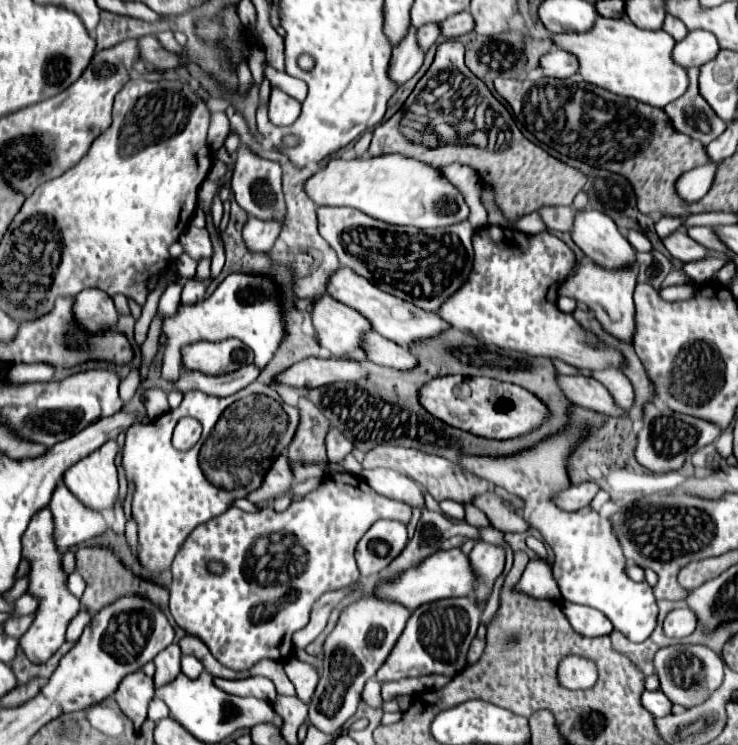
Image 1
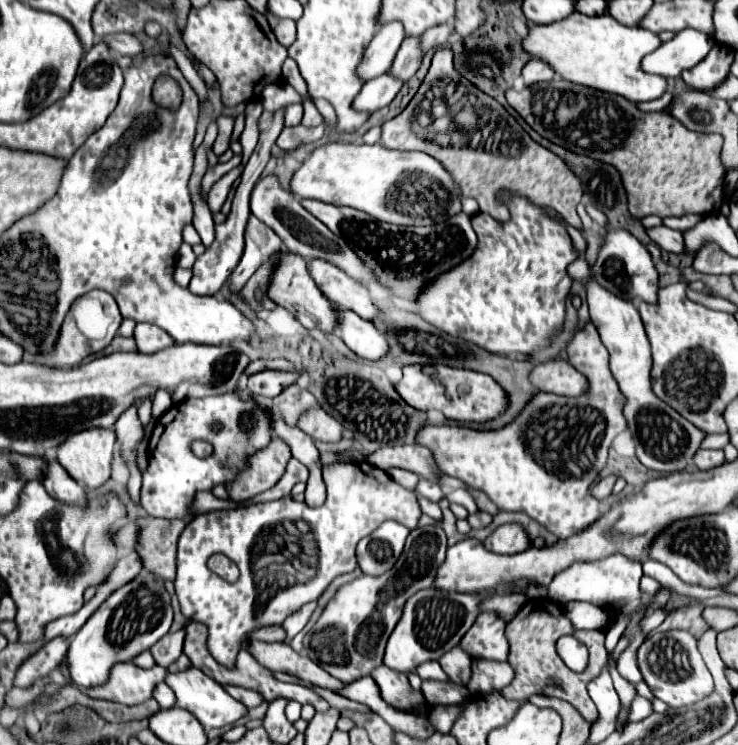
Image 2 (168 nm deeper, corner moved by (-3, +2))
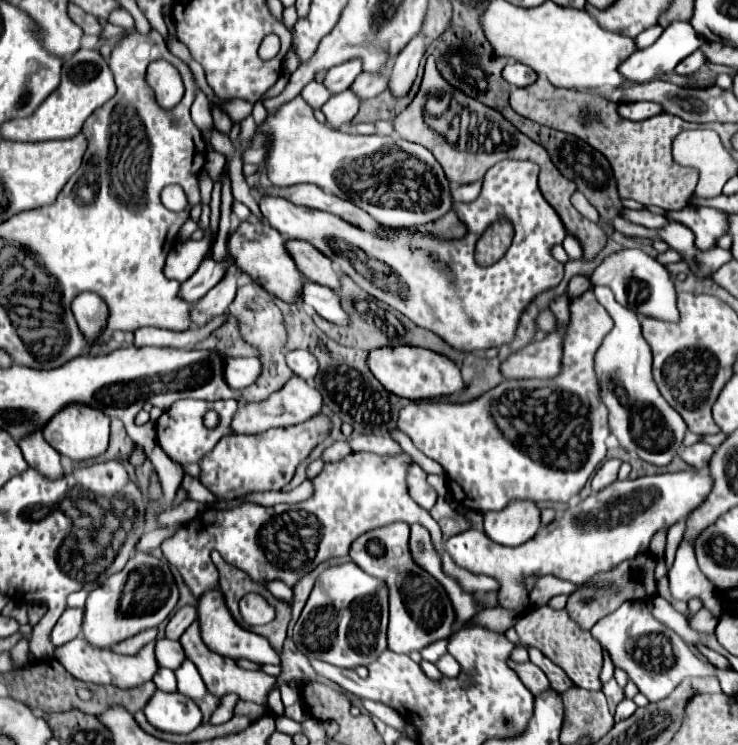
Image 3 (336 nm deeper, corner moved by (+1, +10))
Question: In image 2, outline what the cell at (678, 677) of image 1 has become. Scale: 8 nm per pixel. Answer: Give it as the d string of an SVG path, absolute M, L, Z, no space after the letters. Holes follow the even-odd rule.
M683 630L657 632L651 638L645 638L645 642L637 648L637 666L653 696L663 700L669 708L691 706L713 690L713 676L697 650L697 640Z

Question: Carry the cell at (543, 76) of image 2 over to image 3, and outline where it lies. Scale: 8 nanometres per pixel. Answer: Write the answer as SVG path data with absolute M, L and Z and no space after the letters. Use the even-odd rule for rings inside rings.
M513 62L513 64L507 64L505 70L503 70L503 78L509 82L509 84L515 84L515 86L529 86L537 80L537 72L533 72L529 66L523 66L521 62Z

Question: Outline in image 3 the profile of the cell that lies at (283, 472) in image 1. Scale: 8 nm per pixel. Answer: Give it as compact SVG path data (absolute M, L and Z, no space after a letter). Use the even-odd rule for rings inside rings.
M323 414L311 418L309 422L287 426L287 428L269 428L253 436L229 436L221 438L217 446L201 462L201 482L217 496L233 500L253 490L281 490L295 474L295 468L309 452L329 436L331 424Z

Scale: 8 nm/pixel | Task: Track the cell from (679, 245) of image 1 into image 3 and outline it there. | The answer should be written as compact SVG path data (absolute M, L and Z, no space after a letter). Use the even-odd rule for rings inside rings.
M623 210L623 218L627 218L633 224L653 228L653 230L659 230L659 228L663 228L667 224L665 216L657 216L657 214L649 212L649 210Z

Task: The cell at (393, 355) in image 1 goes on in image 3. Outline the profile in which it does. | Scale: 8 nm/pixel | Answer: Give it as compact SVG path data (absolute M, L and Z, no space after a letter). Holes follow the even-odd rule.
M305 282L305 292L301 294L303 302L313 306L317 310L317 314L337 326L351 326L351 318L349 314L343 310L339 296L325 288L325 286L317 286L315 282Z

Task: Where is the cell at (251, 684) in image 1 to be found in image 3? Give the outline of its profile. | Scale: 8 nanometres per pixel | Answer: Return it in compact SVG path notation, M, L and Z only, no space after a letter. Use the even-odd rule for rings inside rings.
M228 694L221 699L217 710L212 714L210 723L219 725L229 721L233 717L233 710L239 697L236 694Z

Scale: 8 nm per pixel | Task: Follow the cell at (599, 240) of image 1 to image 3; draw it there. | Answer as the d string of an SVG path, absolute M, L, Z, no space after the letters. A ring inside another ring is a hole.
M639 248L619 250L611 256L607 256L593 272L591 276L593 286L607 286L615 294L615 300L623 304L625 308L633 310L635 314L653 316L661 320L673 320L677 322L677 306L675 306L675 288L669 278L669 272L663 264L659 264L655 258L645 254Z

